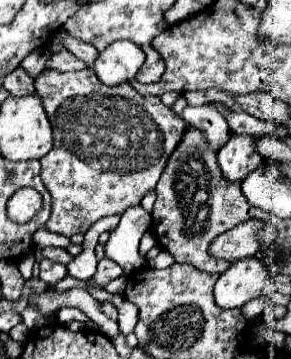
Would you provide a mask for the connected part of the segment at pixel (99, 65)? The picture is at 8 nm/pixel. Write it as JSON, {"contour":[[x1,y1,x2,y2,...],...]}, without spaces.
{"contour":[[115,41,107,49,99,51,93,71,105,85,129,83,143,65,143,53,139,45,131,41]]}

